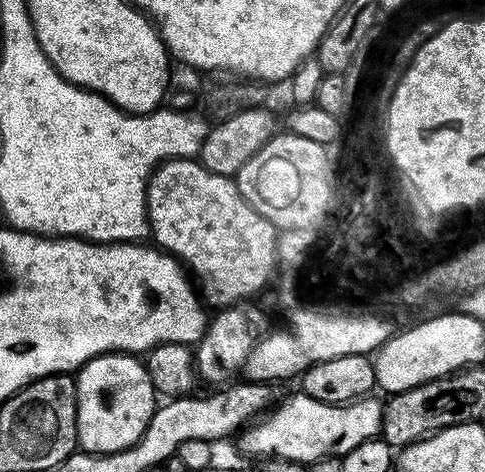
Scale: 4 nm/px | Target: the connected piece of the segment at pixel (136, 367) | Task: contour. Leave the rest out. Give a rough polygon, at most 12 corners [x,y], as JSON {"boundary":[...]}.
{"boundary":[[144,360],[76,370],[77,443],[119,453],[159,404]]}

